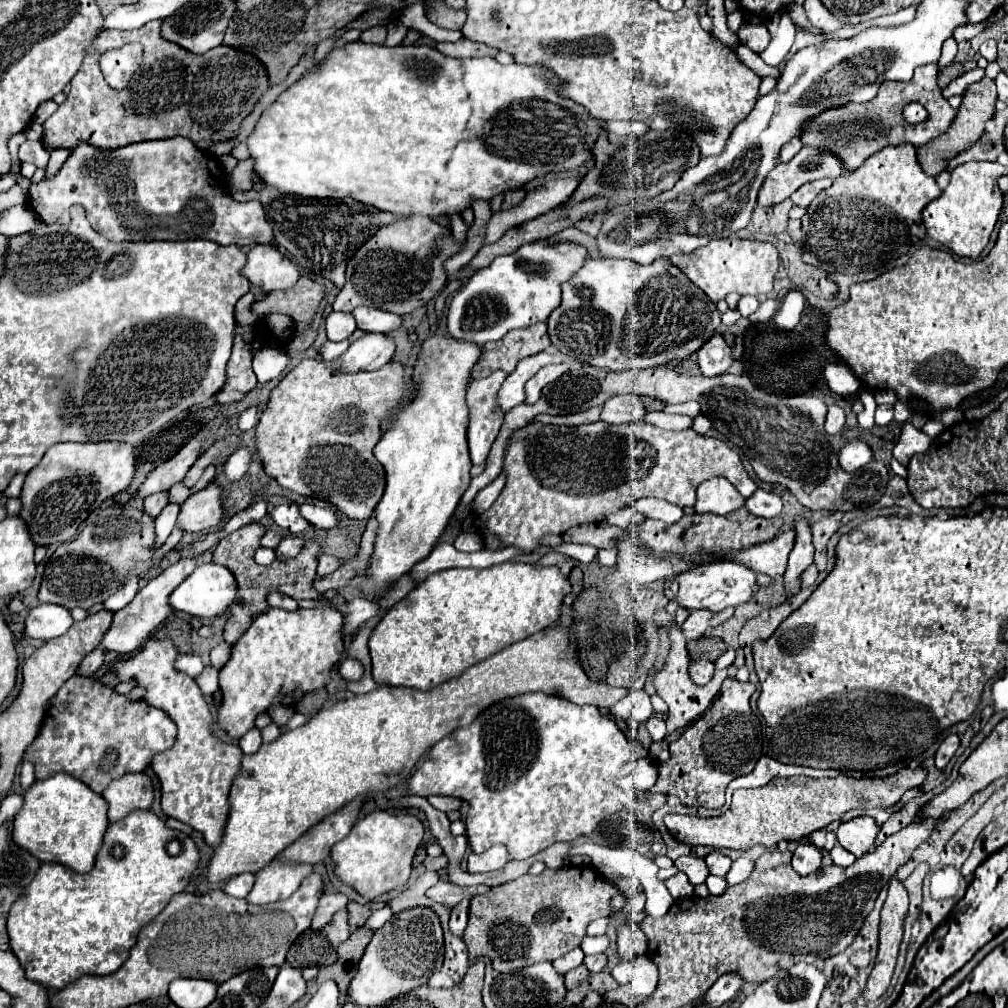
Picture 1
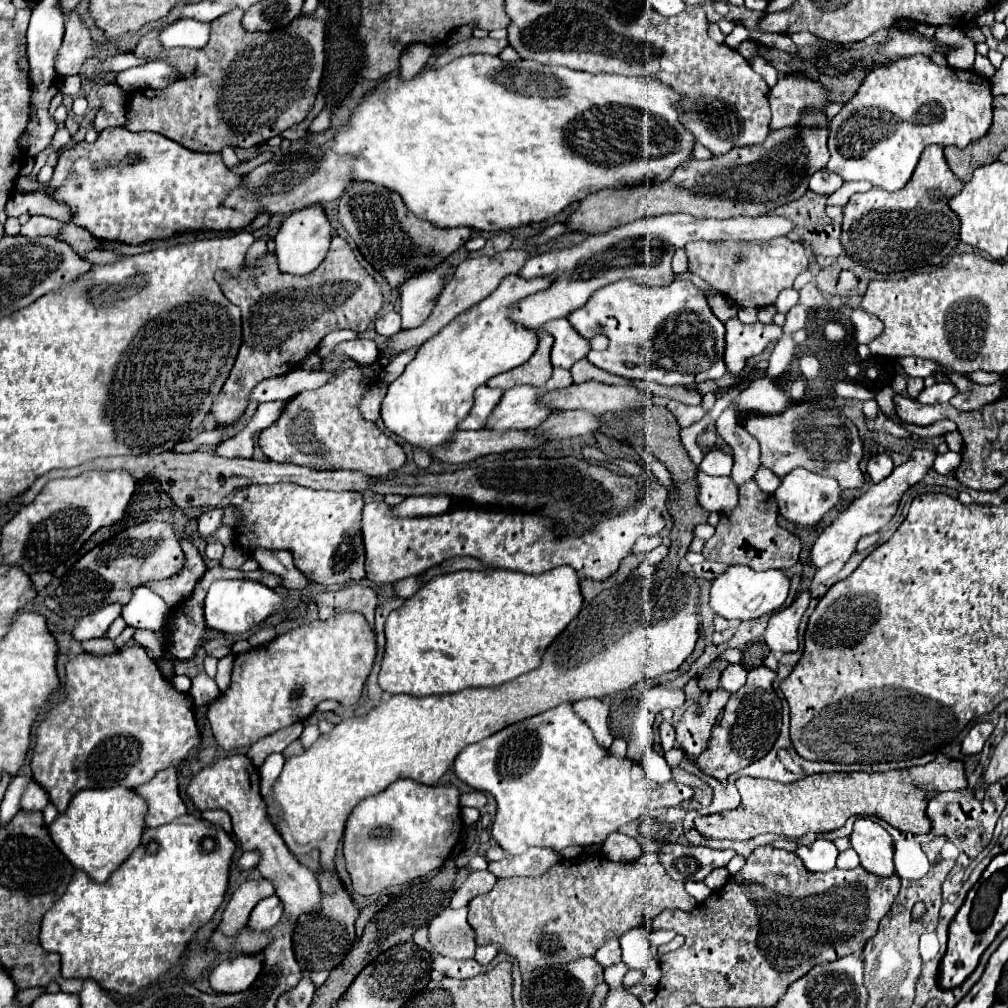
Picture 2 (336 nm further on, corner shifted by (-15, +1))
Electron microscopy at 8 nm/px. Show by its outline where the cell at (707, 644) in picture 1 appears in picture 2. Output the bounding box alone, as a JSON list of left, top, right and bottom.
[698,659,726,691]

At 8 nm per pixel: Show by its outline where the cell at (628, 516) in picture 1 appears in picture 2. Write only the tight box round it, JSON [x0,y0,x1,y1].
[700,449,734,475]

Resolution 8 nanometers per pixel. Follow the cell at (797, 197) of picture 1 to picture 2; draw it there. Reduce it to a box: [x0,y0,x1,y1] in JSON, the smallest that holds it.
[810,169,844,195]

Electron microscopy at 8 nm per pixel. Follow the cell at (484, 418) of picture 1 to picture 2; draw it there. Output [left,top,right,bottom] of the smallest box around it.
[460,385,504,431]

